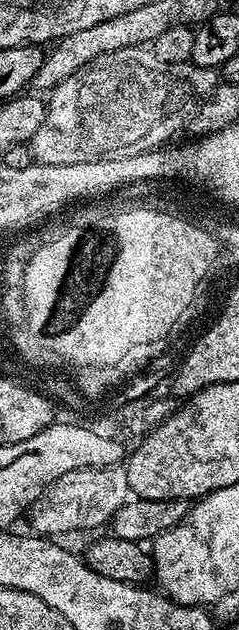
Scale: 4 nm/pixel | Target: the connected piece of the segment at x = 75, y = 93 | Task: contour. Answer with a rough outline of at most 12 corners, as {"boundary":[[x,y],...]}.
{"boundary":[[149,46],[49,92],[35,163],[161,148],[220,82]]}

